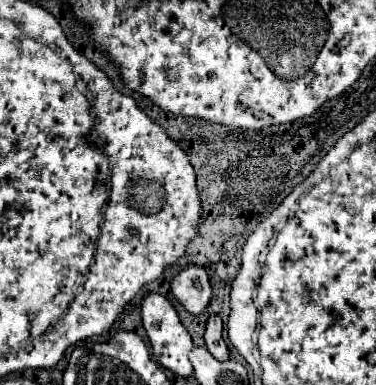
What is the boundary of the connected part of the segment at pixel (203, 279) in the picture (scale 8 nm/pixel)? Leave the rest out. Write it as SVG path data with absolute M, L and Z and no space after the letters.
M187 265L183 271L173 275L171 291L177 297L177 301L193 315L199 315L213 295L205 269L197 265Z

